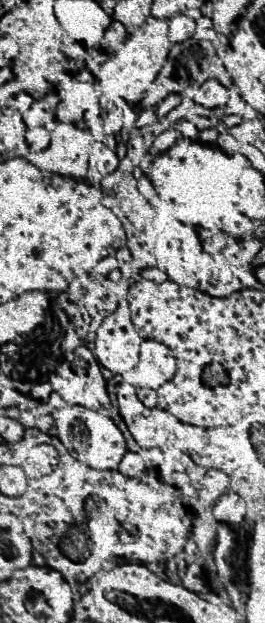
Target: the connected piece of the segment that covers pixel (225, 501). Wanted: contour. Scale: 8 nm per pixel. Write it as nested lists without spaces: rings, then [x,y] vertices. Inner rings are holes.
[[[222,493],[214,503],[212,503],[212,515],[216,521],[220,523],[240,523],[244,519],[246,513],[246,505],[240,501],[240,497],[236,493]]]

